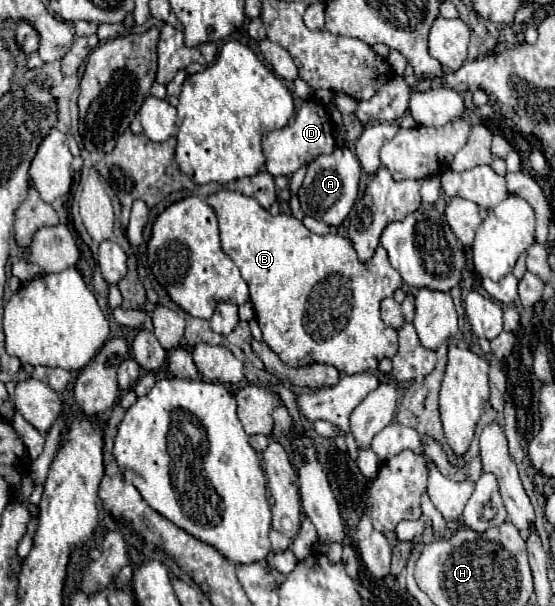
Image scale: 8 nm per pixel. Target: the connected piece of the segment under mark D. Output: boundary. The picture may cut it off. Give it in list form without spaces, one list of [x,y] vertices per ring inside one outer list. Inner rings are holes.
[[[313,99],[304,101],[298,113],[285,126],[285,129],[269,133],[263,139],[263,143],[265,143],[263,147],[265,147],[265,153],[267,153],[267,171],[273,177],[277,177],[277,175],[293,175],[303,163],[313,161],[317,155],[331,153],[335,149],[333,128],[330,116],[324,105]],[[305,105],[309,105],[309,107],[305,107]]]

